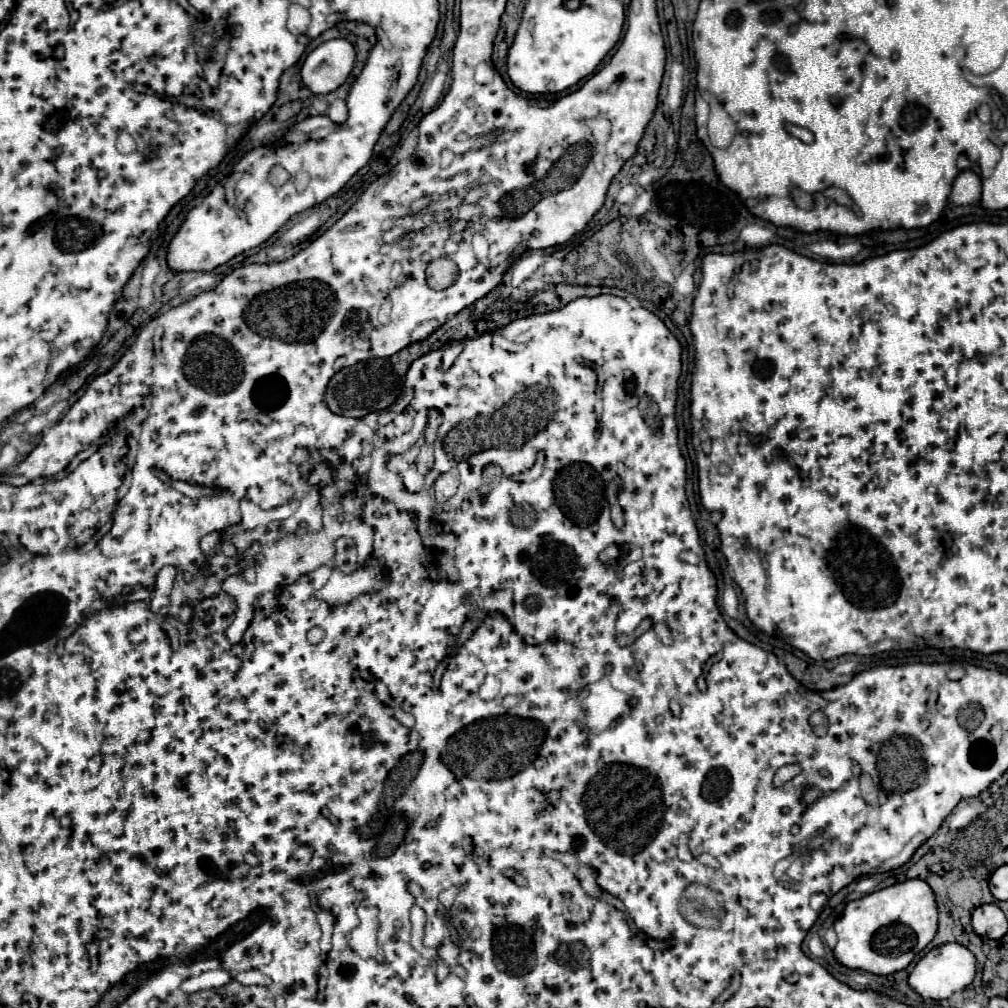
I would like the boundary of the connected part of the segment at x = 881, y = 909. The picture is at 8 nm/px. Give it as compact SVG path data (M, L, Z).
M921 879L895 883L861 899L847 903L843 917L835 921L839 937L833 953L849 969L889 975L905 969L937 933L937 903L933 889Z

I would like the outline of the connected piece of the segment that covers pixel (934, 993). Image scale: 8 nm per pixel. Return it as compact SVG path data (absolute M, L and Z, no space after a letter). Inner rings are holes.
M947 943L931 949L911 971L909 975L909 985L923 997L923 999L949 999L953 993L963 991L969 987L975 979L975 969L977 969L977 959L975 955L959 943Z

